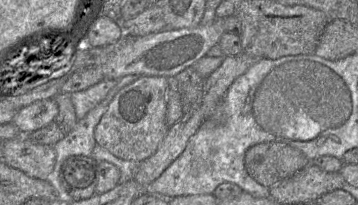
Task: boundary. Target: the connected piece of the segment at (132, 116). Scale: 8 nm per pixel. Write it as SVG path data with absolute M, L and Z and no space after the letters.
M140 76L118 90L95 128L97 144L123 160L142 162L152 156L169 130L166 124L168 89L166 77Z

